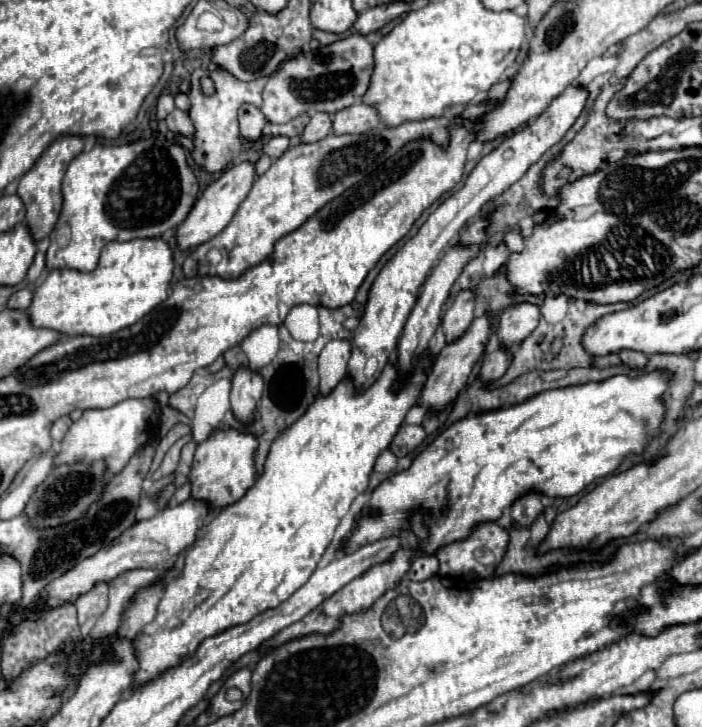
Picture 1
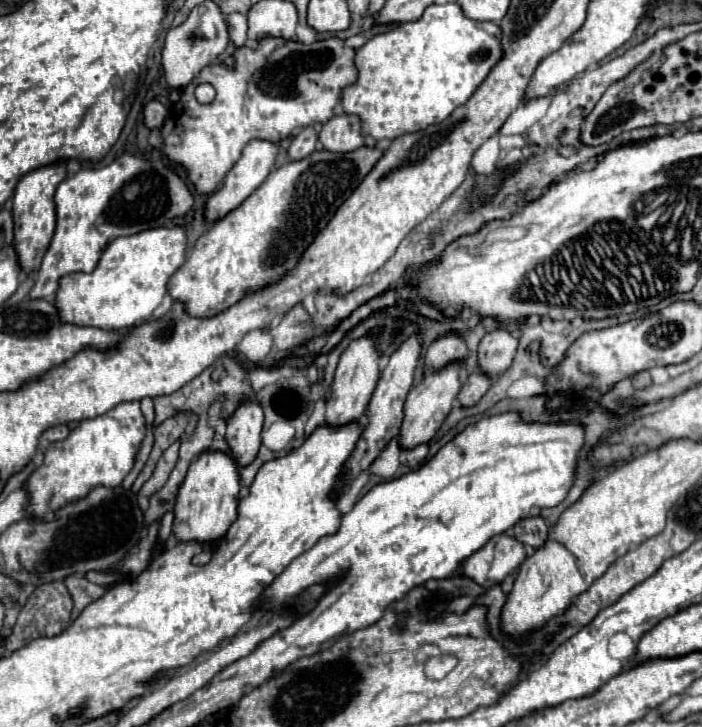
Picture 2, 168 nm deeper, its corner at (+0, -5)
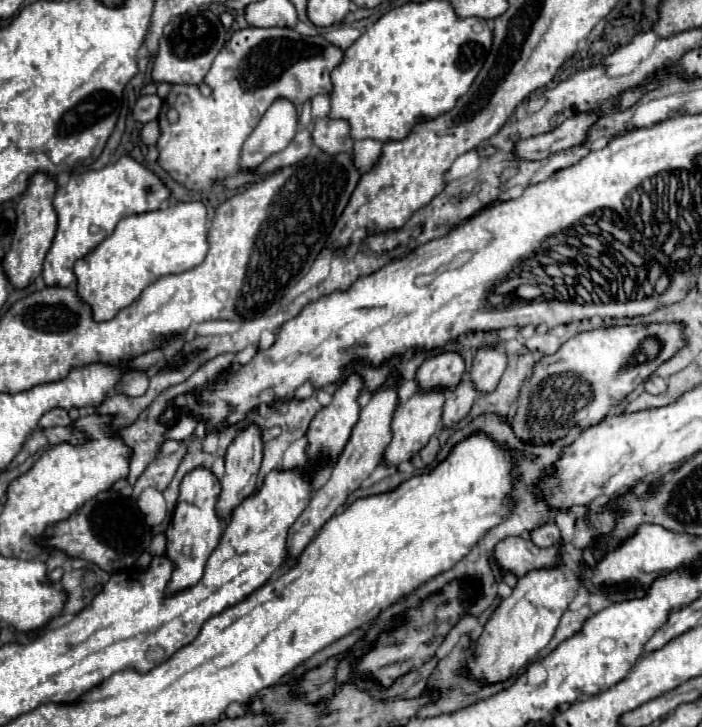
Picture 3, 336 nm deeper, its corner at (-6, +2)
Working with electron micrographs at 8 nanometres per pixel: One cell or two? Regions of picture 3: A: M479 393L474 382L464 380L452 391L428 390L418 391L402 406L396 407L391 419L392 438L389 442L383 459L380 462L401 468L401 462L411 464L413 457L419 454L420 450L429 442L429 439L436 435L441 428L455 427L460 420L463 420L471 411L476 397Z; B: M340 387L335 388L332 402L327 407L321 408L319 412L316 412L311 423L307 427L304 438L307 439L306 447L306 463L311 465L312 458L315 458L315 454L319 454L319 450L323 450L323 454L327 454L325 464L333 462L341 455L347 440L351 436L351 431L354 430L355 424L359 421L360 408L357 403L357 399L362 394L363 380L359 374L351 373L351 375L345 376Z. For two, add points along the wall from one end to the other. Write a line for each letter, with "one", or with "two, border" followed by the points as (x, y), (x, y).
A: two, border (445, 392), (440, 417), (442, 427)
B: one

